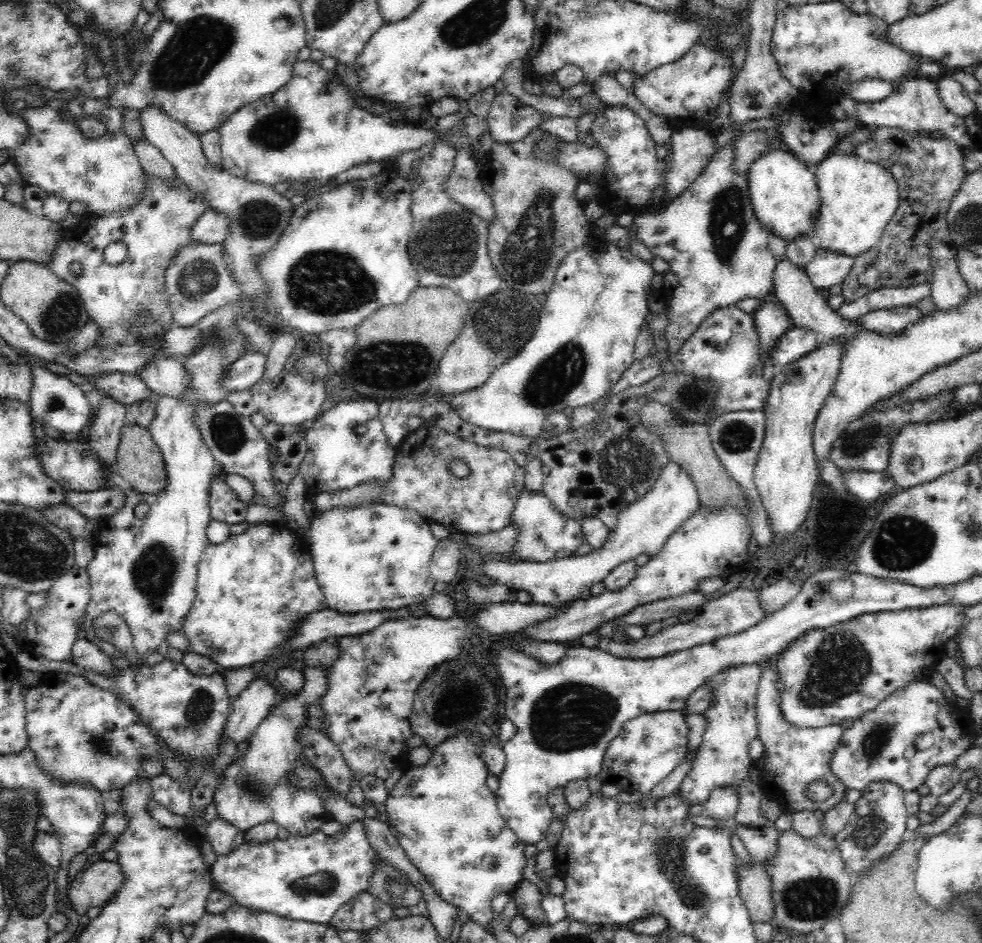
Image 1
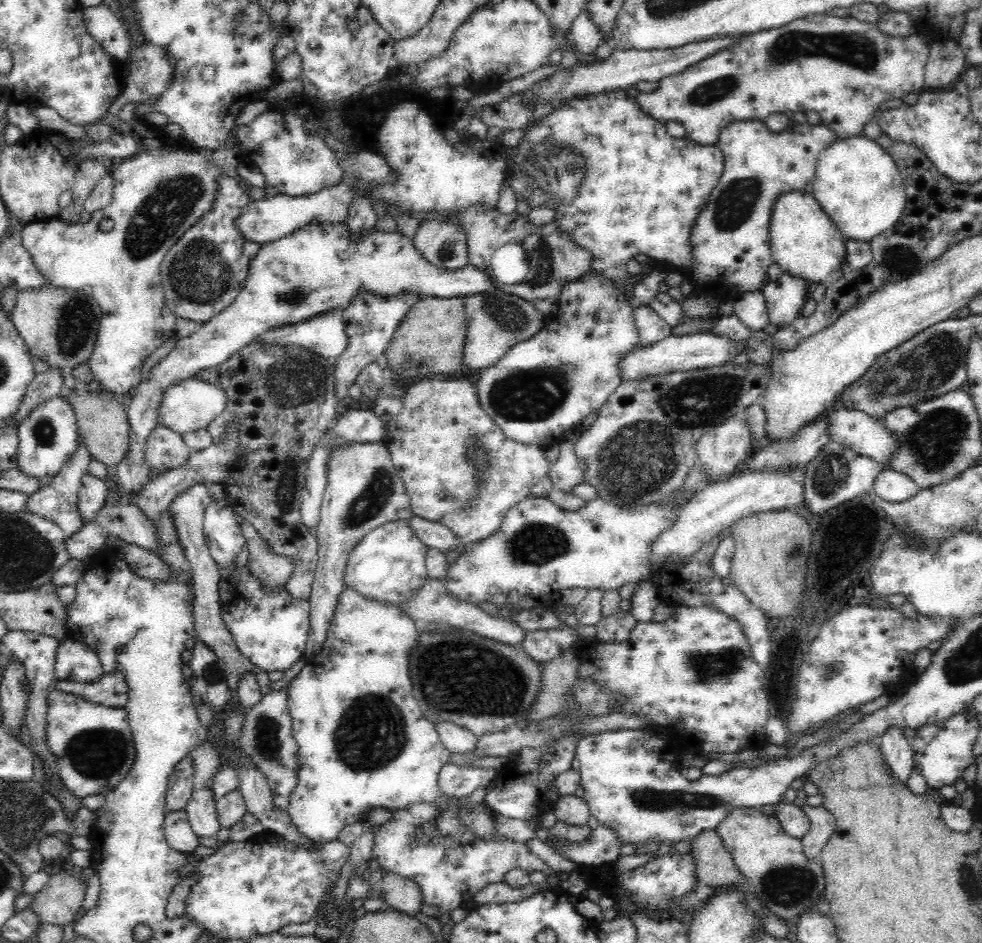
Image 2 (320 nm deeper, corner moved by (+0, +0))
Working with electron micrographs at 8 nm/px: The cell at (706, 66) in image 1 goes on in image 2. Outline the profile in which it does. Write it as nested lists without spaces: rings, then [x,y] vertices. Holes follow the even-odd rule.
[[[827,14],[806,16],[782,28],[754,32],[738,38],[731,46],[713,56],[669,77],[664,77],[654,94],[642,93],[637,104],[646,114],[662,123],[678,120],[686,129],[686,136],[699,145],[717,145],[720,133],[730,124],[762,123],[772,113],[816,110],[824,124],[840,139],[860,136],[868,121],[876,116],[880,104],[903,99],[908,94],[923,92],[926,85],[925,67],[930,48],[922,37],[910,35],[894,37],[879,31],[876,25],[858,21],[848,15],[834,18]]]

